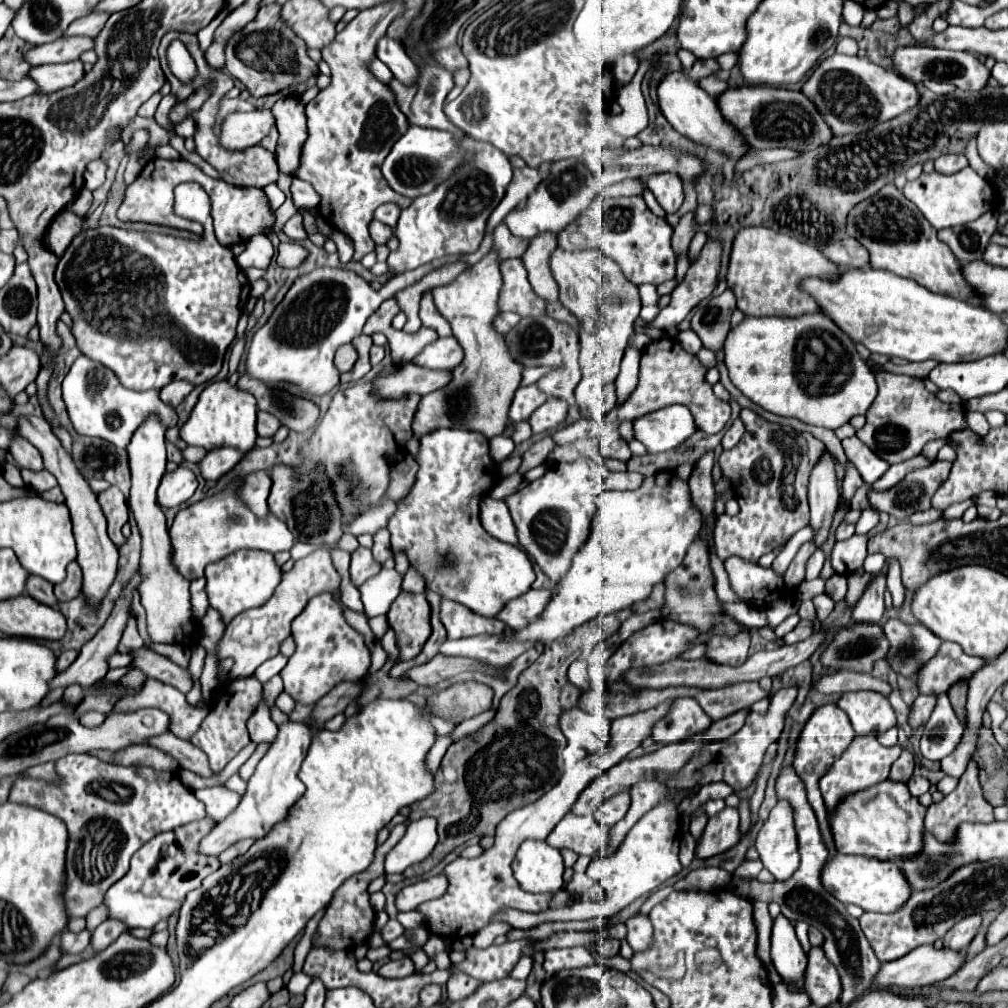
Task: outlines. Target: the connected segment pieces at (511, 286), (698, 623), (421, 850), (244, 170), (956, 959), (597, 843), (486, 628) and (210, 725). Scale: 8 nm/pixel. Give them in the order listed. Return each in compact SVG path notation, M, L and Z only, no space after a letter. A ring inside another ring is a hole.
M507 259L501 263L503 273L503 297L499 299L499 307L503 311L515 311L523 317L543 317L545 303L537 297L527 281L527 271L521 259Z
M701 537L695 539L695 545L691 545L691 553L683 559L683 565L671 573L665 581L667 587L667 605L663 609L663 615L667 619L675 619L679 623L695 625L699 633L707 631L707 625L711 625L711 609L717 609L717 595L713 589L713 573L709 569L709 553L701 541Z
M423 817L411 821L405 837L385 857L385 873L403 873L407 867L423 861L437 845L437 821Z
M249 147L241 153L237 153L233 157L235 165L237 165L237 177L241 177L241 181L249 181L247 185L259 185L265 187L269 183L277 181L279 169L275 163L275 155L269 153L263 147ZM257 181L257 183L251 183Z
M921 945L895 961L881 963L881 969L873 977L873 985L887 987L921 987L927 983L949 977L963 965L965 953L951 953L951 949L933 949L933 945Z
M567 813L567 817L563 817L555 825L555 829L549 833L545 841L559 849L567 847L579 855L595 857L597 853L609 847L609 839L611 839L611 827L599 825L593 815L579 817Z
M441 601L441 623L447 629L447 639L461 639L471 635L501 635L505 631L505 625L497 619L479 617L471 613L467 607L447 601Z
M254 675L247 678L235 679L219 687L215 695L215 705L195 731L191 735L191 741L203 749L209 757L209 767L213 773L219 773L245 745L249 745L249 733L247 733L247 719L255 713L257 705L261 703L263 697L263 685L255 679Z

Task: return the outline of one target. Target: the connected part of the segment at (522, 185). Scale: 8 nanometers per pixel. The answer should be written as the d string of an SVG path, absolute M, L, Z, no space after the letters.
M531 167L515 169L513 181L509 183L503 201L501 201L501 203L495 207L495 211L491 213L487 222L486 231L493 232L495 225L497 225L499 221L503 221L505 215L507 215L519 201L523 201L525 197L529 197L529 195L537 189L537 185L541 183L541 179L543 179L543 177L541 177L539 169L531 169Z

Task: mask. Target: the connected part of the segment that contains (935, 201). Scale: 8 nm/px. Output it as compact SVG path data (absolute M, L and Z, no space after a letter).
M965 167L955 175L939 175L935 171L931 175L923 173L919 179L909 181L903 187L903 193L909 201L913 201L919 207L919 211L935 229L945 229L945 227L955 227L975 221L983 213L993 209L997 201L995 187L987 179L979 177L971 167Z

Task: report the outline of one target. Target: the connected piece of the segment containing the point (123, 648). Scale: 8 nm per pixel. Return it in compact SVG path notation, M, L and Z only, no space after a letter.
M129 619L127 627L125 627L125 633L123 633L123 639L119 643L119 653L129 653L131 649L137 649L137 647L143 647L143 639L141 635L137 633L137 627L135 627L135 619Z

